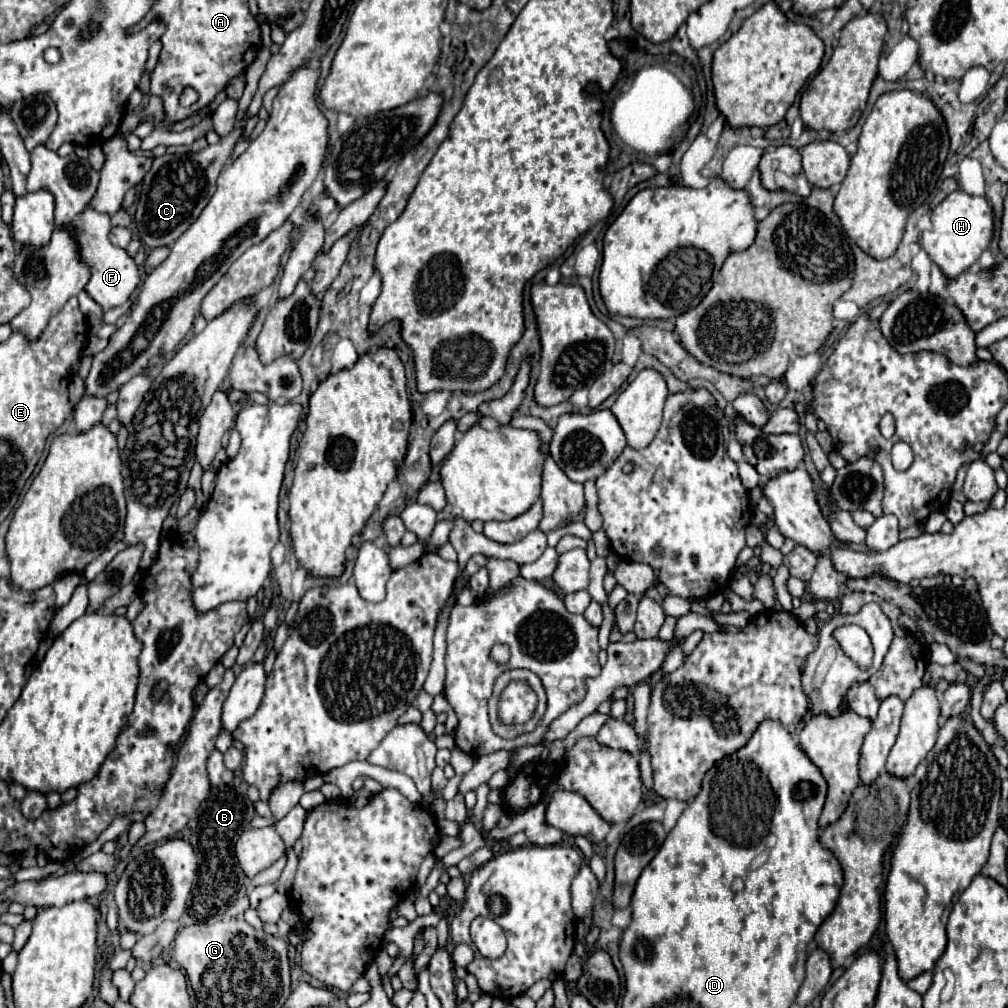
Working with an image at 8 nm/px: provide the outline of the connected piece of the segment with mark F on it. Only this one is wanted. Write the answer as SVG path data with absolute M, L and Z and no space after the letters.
M37 145L31 151L31 171L27 177L27 191L49 189L55 195L55 225L73 225L73 233L81 245L81 257L91 265L91 279L85 285L85 291L101 305L107 313L109 309L127 303L135 287L139 285L139 267L125 249L111 245L109 215L95 213L87 207L89 199L95 195L99 183L99 173L89 165L87 159L79 159L75 153L61 157L45 145Z

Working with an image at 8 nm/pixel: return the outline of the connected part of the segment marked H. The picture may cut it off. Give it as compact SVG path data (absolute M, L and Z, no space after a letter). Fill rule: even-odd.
M957 189L931 211L931 227L923 231L921 247L929 253L933 263L937 263L947 277L957 277L973 263L977 263L979 255L989 247L991 237L993 213L989 201L985 197L973 197Z

